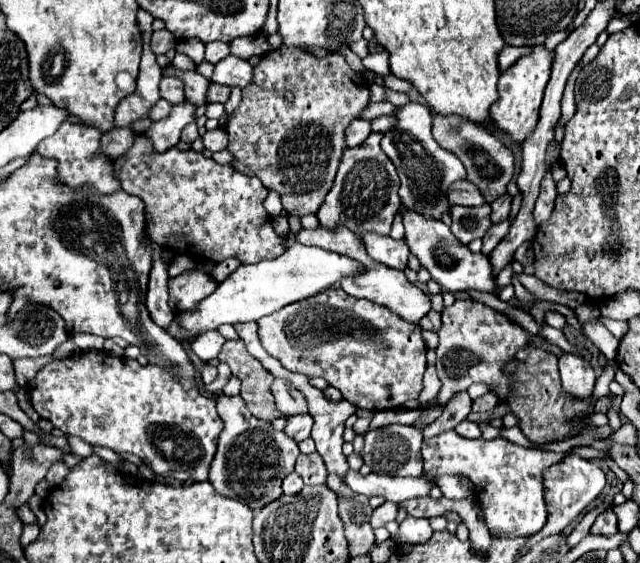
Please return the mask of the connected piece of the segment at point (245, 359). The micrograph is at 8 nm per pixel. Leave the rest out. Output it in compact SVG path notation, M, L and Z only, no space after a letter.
M241 339L227 341L219 353L219 361L227 363L231 367L231 373L243 381L241 397L247 409L251 411L251 415L263 421L273 421L283 417L275 407L273 395L269 389L274 381L273 375L261 367L261 363L245 349Z

